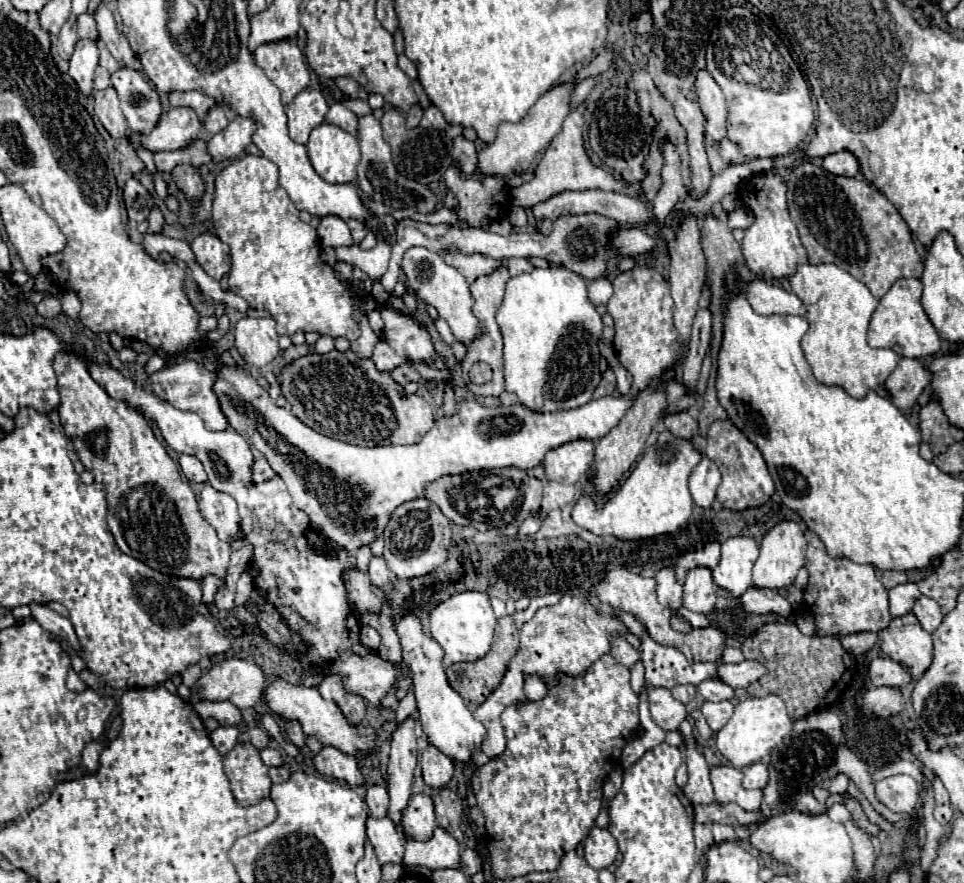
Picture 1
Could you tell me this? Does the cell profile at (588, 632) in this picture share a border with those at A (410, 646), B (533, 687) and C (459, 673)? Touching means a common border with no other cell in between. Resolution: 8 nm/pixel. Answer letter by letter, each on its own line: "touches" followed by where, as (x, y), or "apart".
A: touches (483, 726)
B: touches (532, 674)
C: touches (504, 672)

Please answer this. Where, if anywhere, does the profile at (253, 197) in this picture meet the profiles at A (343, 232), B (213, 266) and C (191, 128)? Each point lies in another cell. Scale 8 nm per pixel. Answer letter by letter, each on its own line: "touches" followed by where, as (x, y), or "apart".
A: touches (318, 237)
B: touches (228, 247)
C: apart

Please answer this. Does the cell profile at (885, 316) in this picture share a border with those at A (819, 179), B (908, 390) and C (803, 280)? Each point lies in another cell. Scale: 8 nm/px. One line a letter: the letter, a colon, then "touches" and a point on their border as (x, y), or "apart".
A: touches (898, 279)
B: touches (910, 357)
C: touches (867, 335)

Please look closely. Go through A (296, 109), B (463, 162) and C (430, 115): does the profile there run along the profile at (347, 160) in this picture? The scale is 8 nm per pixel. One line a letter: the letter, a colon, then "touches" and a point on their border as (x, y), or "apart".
A: touches (312, 130)
B: apart
C: apart

